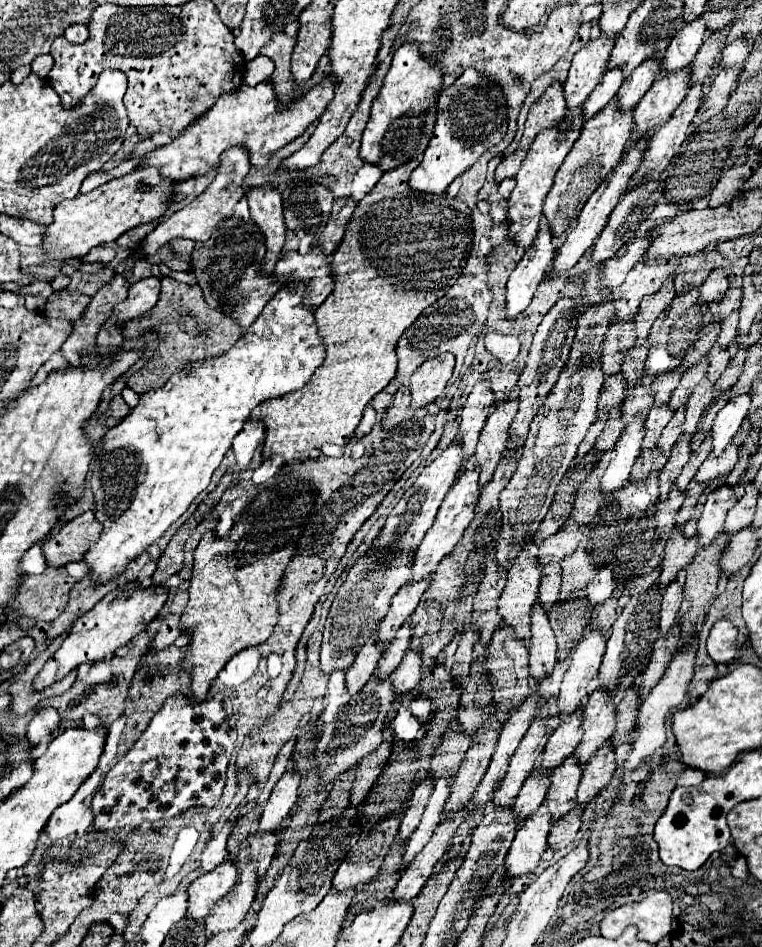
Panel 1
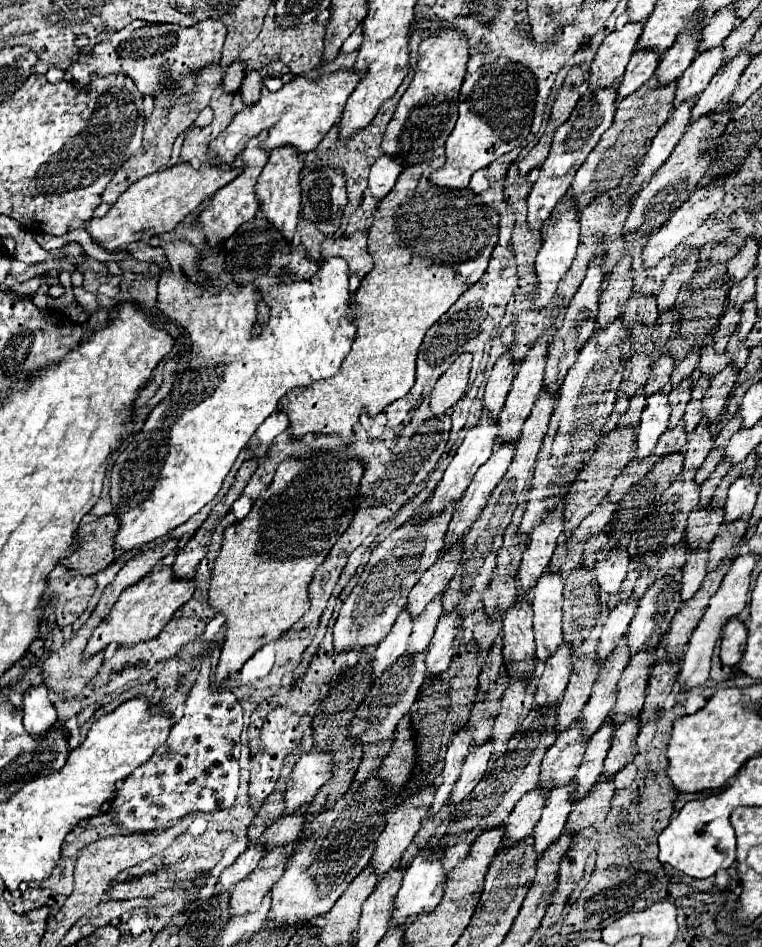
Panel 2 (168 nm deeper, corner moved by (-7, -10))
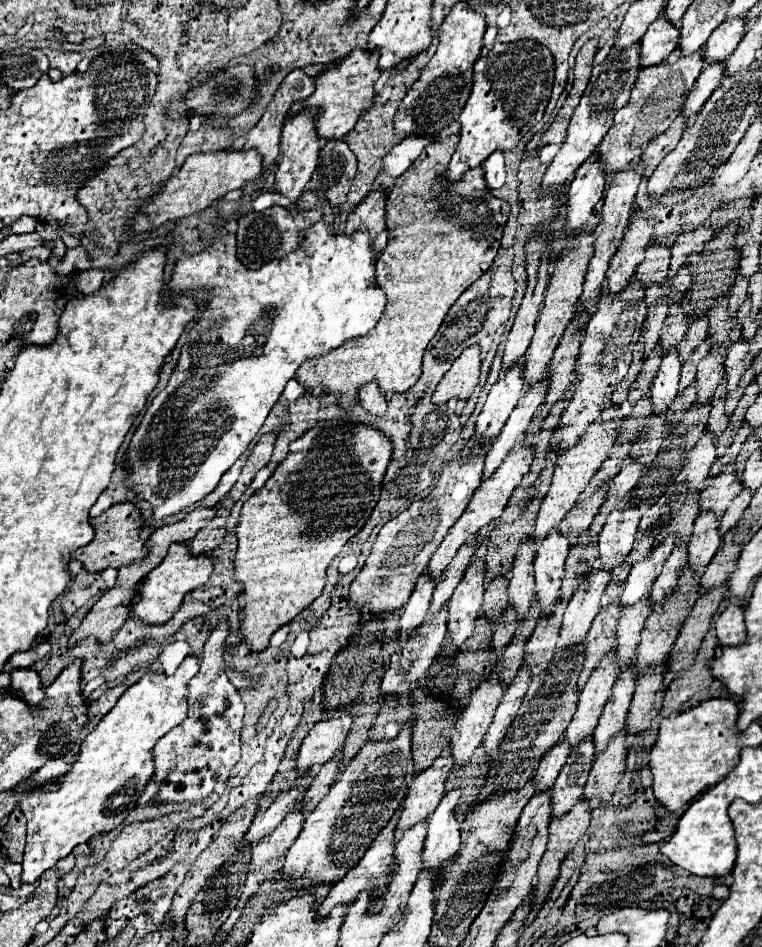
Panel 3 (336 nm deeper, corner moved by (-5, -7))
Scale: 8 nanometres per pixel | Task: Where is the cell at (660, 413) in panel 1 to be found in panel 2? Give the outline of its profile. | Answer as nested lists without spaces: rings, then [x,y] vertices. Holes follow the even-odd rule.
[[[670,401],[670,423],[668,423],[670,429],[674,429],[676,423],[682,419],[684,407],[686,407],[686,401]]]

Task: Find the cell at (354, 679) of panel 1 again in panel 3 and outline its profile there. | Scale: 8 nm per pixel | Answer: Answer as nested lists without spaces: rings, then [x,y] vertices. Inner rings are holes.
[[[428,572],[422,574],[420,580],[416,582],[416,588],[414,588],[408,604],[404,606],[402,616],[400,616],[400,634],[412,632],[426,618],[426,612],[430,608],[430,600],[432,600],[434,588],[436,588],[434,578]]]

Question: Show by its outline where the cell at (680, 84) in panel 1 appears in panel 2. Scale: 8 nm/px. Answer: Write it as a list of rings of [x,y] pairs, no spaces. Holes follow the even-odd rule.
[[[714,47],[710,51],[700,53],[692,61],[692,65],[684,71],[684,75],[676,81],[676,95],[672,105],[676,107],[682,101],[694,99],[696,95],[700,95],[720,67],[722,67],[722,47]]]

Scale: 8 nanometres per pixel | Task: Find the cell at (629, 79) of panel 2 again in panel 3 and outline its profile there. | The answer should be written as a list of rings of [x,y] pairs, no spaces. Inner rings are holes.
[[[658,18],[654,20],[640,46],[642,46],[642,56],[640,56],[640,64],[642,68],[648,68],[648,66],[654,66],[654,64],[660,64],[662,60],[668,58],[668,54],[678,46],[678,40],[680,40],[680,28],[670,24],[670,20],[666,18]]]

